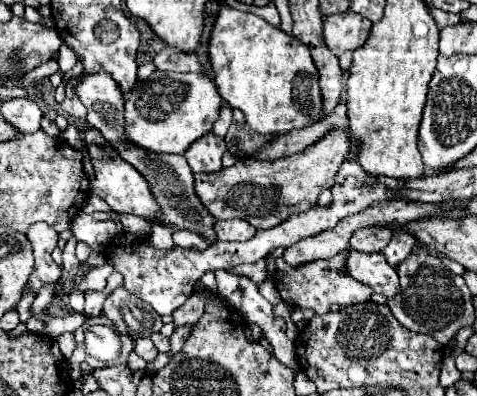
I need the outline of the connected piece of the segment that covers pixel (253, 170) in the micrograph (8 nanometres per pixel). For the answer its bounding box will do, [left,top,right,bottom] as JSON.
[195,129,347,229]

